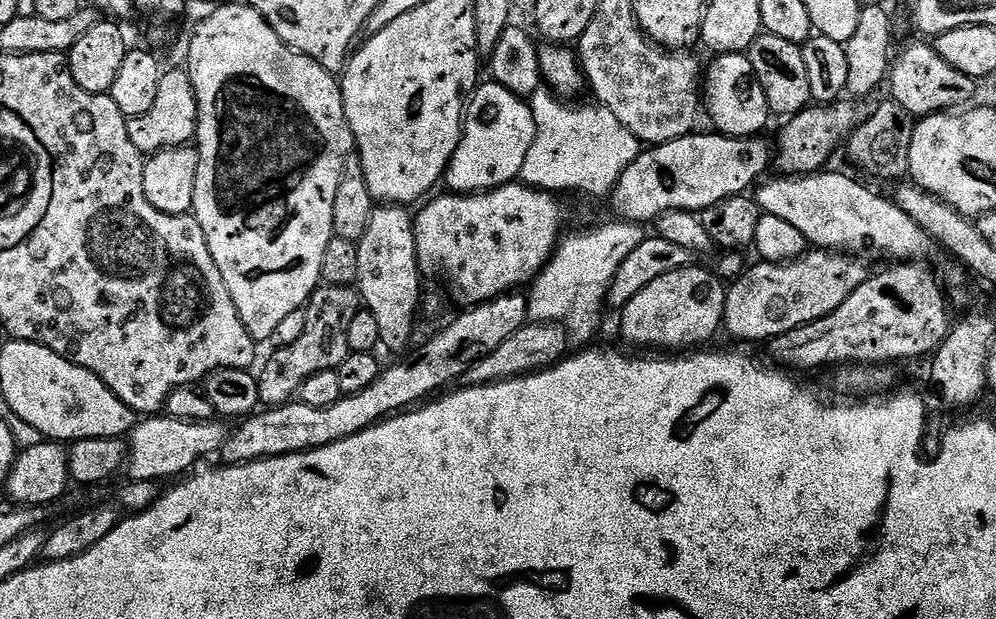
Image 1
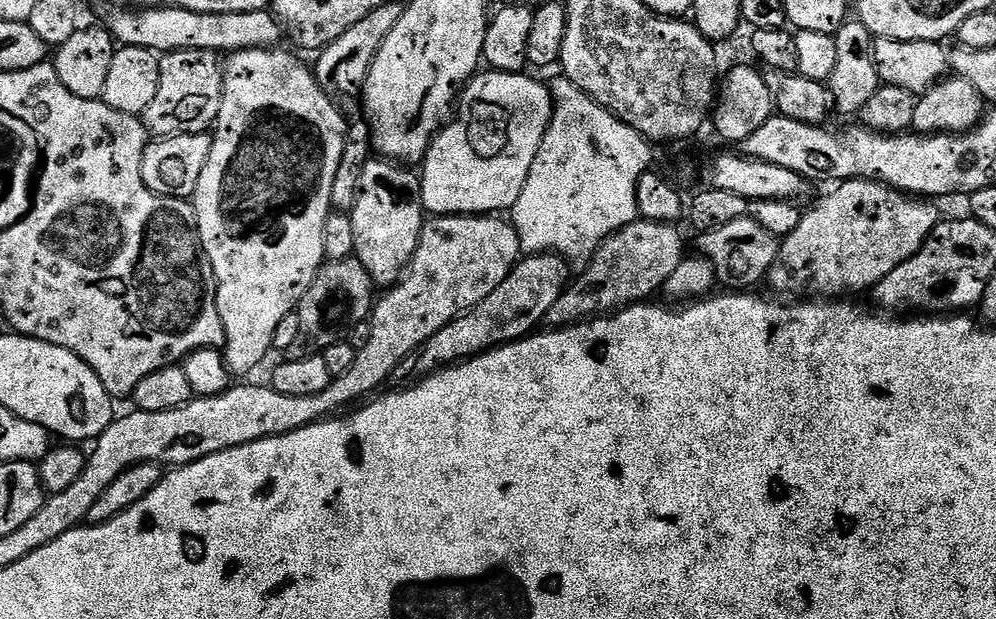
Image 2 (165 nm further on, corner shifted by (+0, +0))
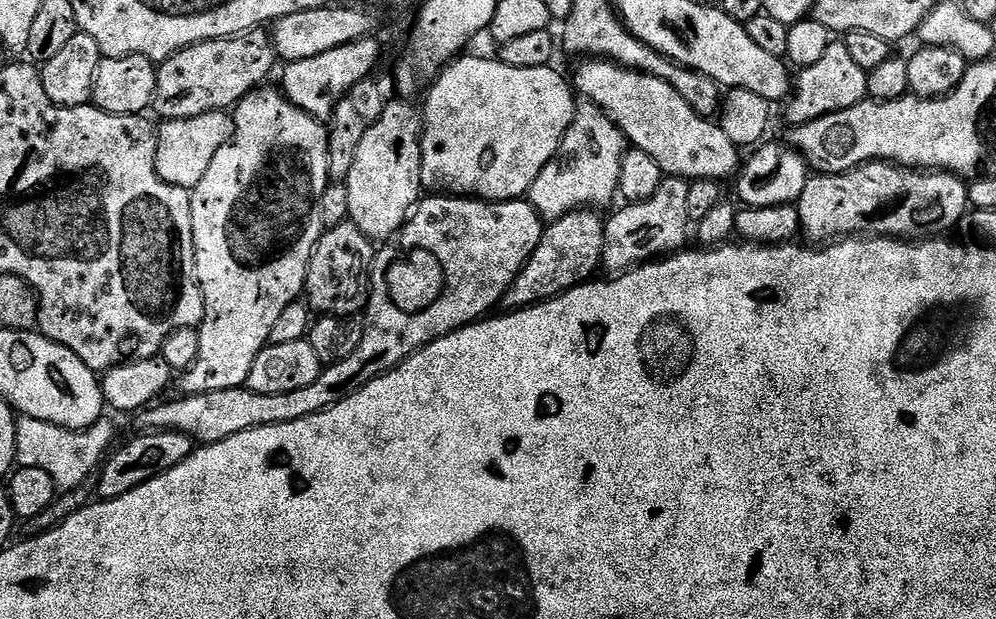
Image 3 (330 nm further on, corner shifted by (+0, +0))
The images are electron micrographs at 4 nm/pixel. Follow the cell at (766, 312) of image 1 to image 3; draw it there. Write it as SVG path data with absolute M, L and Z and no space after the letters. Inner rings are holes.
M873 162L871 164L859 164L856 168L851 168L850 170L846 170L845 172L838 172L834 174L812 174L809 175L808 181L806 182L806 190L802 190L802 194L800 195L799 201L796 204L796 209L798 210L798 214L800 215L800 231L806 237L809 236L809 241L812 242L832 242L835 241L837 238L852 238L855 237L857 234L875 234L877 237L880 238L932 238L935 237L937 234L948 234L952 227L955 226L956 223L959 222L960 219L967 217L970 212L970 205L968 203L968 184L965 183L961 177L955 176L952 172L945 172L943 170L924 170L920 171L915 168L901 168L898 164L890 164L887 162Z

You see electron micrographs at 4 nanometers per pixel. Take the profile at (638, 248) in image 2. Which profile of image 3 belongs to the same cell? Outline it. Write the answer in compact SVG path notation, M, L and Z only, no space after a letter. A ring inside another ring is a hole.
M665 176L664 181L658 186L658 190L654 190L654 194L650 194L650 198L646 198L641 202L641 204L629 204L625 203L624 208L620 208L612 217L607 217L606 223L604 225L604 249L602 250L602 264L605 269L609 268L609 273L619 274L622 272L627 272L629 268L639 268L641 264L647 264L657 258L663 258L673 252L679 252L685 247L684 235L689 235L690 232L690 221L688 215L686 214L686 197L688 194L689 181L684 180L680 176Z

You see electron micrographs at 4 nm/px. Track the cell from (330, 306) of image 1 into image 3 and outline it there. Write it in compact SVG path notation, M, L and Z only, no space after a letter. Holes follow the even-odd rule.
M345 222L335 224L332 228L321 232L320 240L310 254L310 266L304 283L303 295L306 297L309 309L320 316L333 318L352 318L363 313L368 306L368 289L373 259L373 241L368 240L366 234L362 234L362 230L358 230L358 226Z

